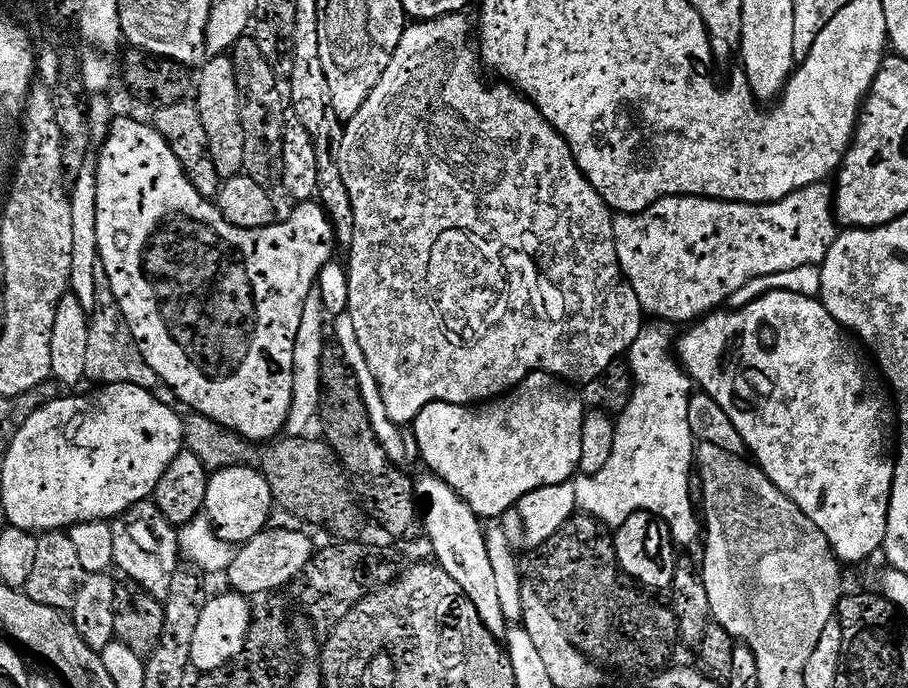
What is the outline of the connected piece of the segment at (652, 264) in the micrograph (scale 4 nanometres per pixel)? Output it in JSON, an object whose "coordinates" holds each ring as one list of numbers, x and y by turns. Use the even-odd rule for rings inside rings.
{"coordinates":[[668,196,657,204,652,204,644,212,635,214,620,214,613,219,614,238,616,249,620,259,620,269,623,270,625,278,630,282,634,294,638,294,640,307,644,309,649,317,660,321,679,322,688,320,695,322,719,309,720,304,727,296,740,292,751,280,759,276,780,276,783,272,792,272,795,268,808,268,819,266,824,262,826,251,826,240,824,244,824,222,816,210,804,210,803,206,796,204,796,196,788,196,784,200,778,200,773,204,733,204,730,200,705,200,699,196]]}

